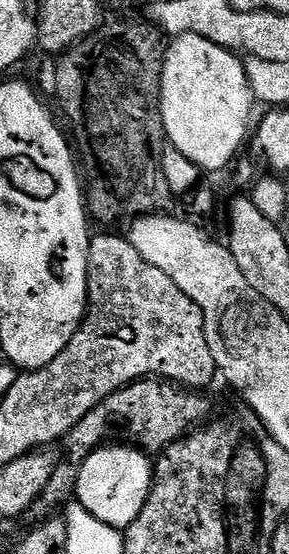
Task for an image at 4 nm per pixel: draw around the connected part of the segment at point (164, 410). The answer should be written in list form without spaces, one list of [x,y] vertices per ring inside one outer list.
[[[156,377],[144,381],[129,383],[121,387],[111,397],[99,401],[75,429],[71,429],[63,440],[66,455],[58,462],[51,473],[51,481],[47,481],[47,489],[30,505],[27,519],[36,525],[46,517],[60,512],[74,498],[77,490],[77,468],[91,453],[99,448],[112,444],[122,435],[126,444],[132,445],[146,453],[164,453],[169,446],[177,443],[186,435],[198,430],[210,422],[213,407],[205,393],[183,387]]]

